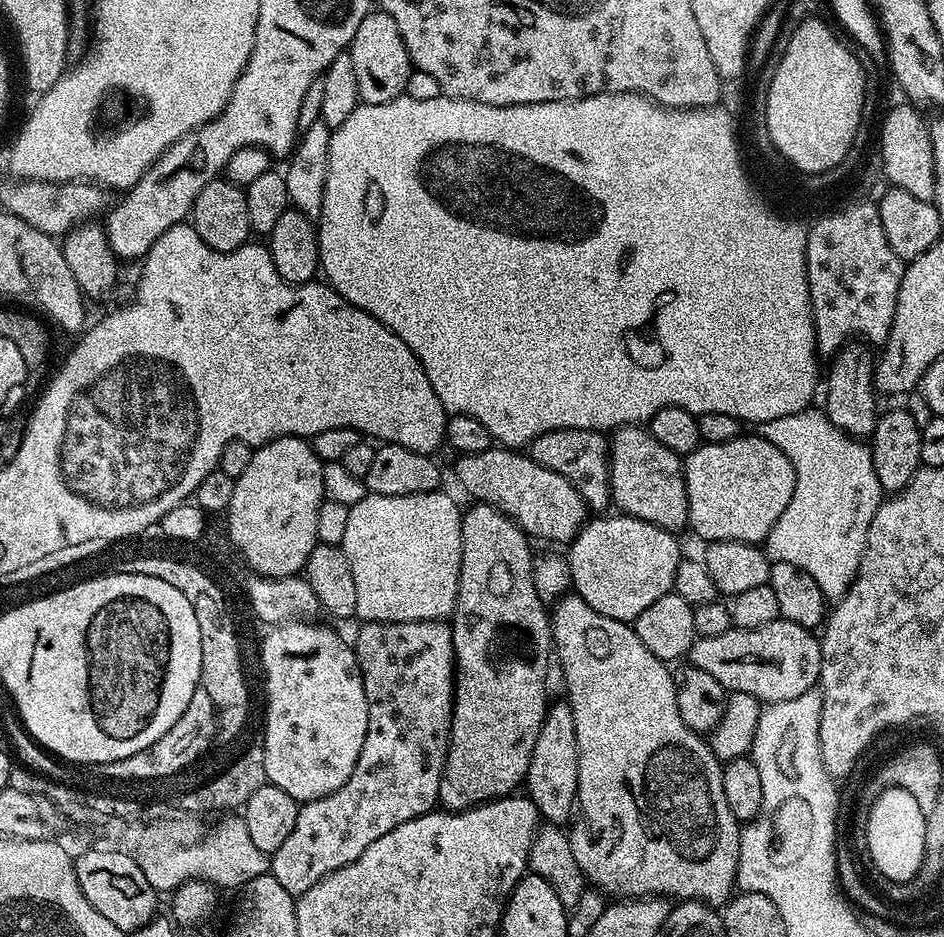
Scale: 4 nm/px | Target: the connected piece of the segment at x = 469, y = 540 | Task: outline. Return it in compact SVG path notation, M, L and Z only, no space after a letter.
M479 502L471 505L473 508L465 511L462 515L462 562L460 563L460 581L458 582L458 598L456 599L456 609L451 614L450 623L452 625L452 637L454 638L454 654L456 655L456 694L452 697L452 735L448 737L448 757L444 763L442 770L442 778L438 786L438 794L436 799L439 807L445 812L461 812L467 808L475 808L477 804L485 804L488 800L496 800L500 796L510 796L517 791L516 788L525 783L528 779L528 771L530 770L530 754L534 754L534 742L538 742L538 734L542 730L542 722L548 713L550 697L548 697L548 656L550 660L550 649L553 647L552 642L552 621L550 619L549 609L546 607L546 601L538 594L538 590L532 581L532 566L534 563L534 555L532 556L532 548L530 537L527 532L523 532L513 520L511 520L505 512L499 512L492 504L481 504Z

